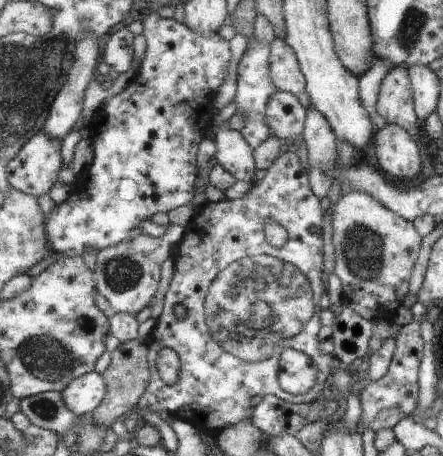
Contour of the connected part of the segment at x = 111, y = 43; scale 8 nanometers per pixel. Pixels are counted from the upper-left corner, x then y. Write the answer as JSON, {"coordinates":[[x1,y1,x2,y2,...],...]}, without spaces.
{"coordinates":[[124,27,108,35,105,44,104,60,119,75,132,70,136,60,136,35]]}

